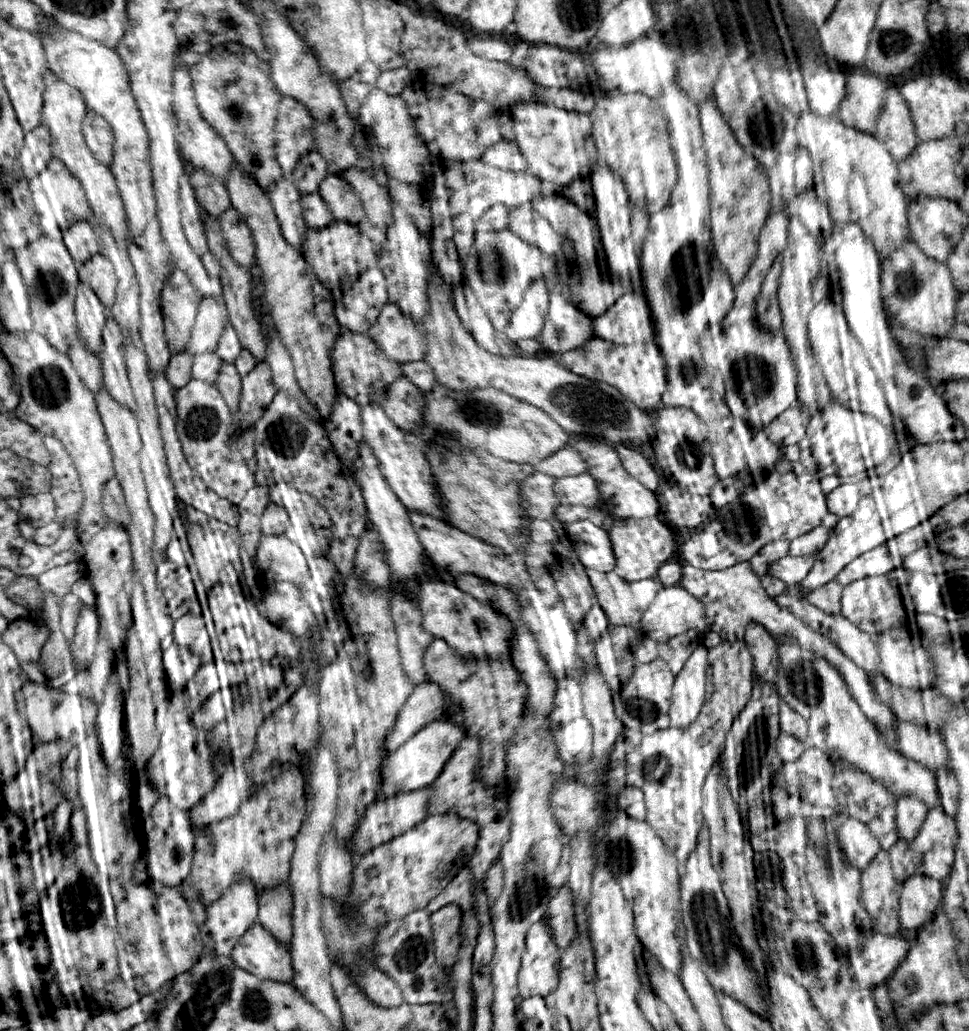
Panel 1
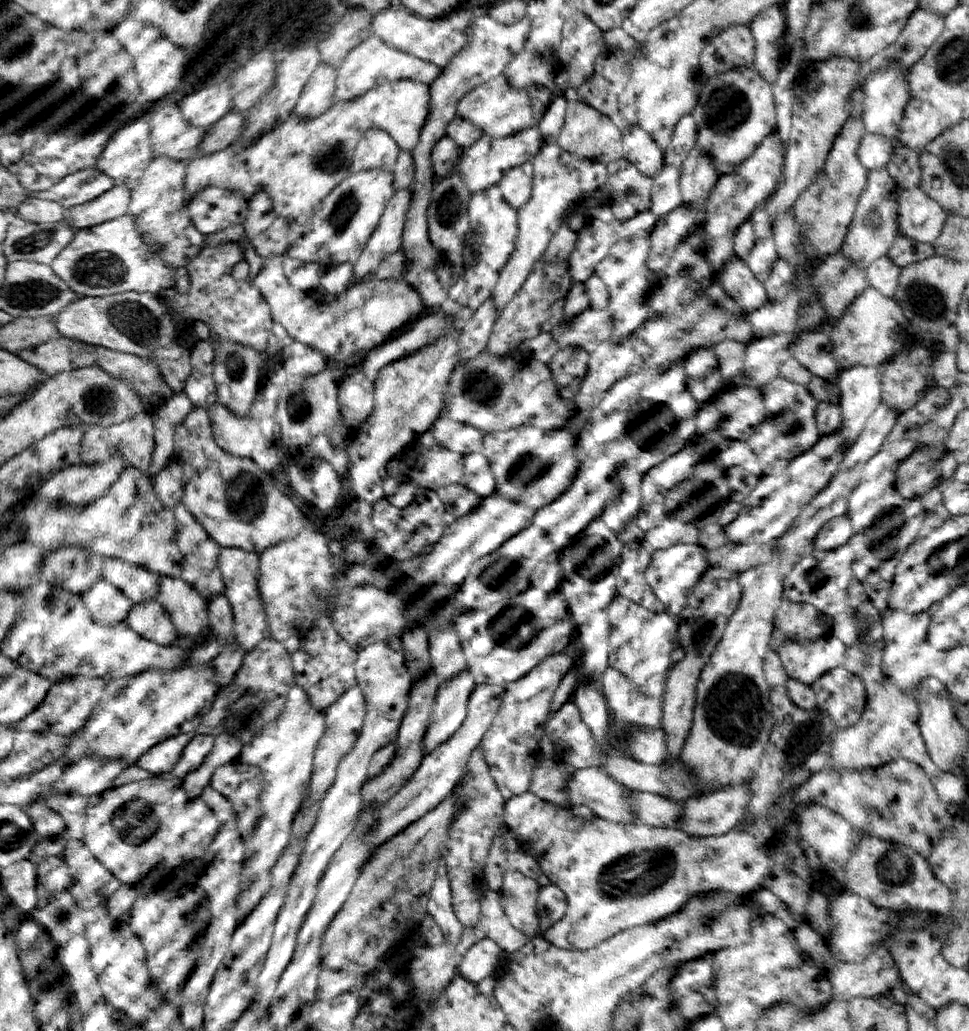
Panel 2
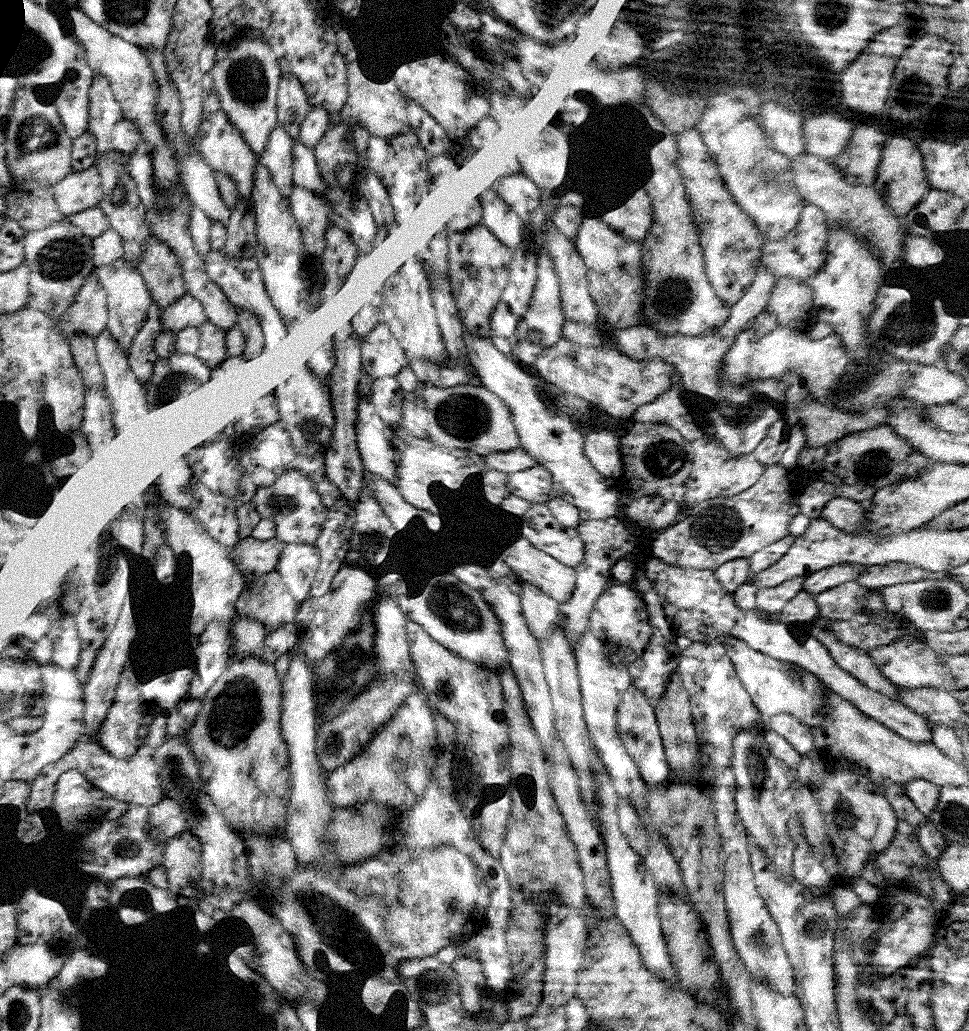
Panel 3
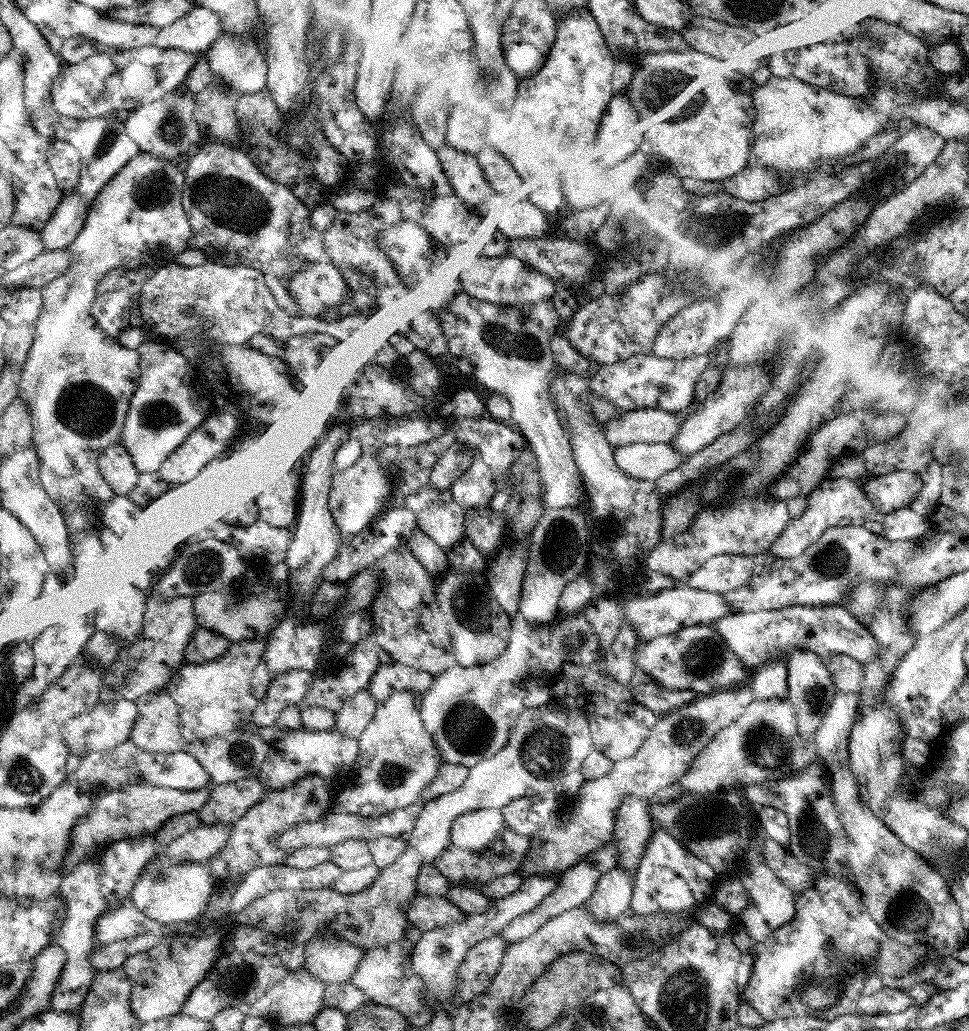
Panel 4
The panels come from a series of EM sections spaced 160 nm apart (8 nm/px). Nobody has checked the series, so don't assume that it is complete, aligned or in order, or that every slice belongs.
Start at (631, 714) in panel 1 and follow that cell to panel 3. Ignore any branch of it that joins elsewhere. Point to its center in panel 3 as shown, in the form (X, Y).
(639, 730)

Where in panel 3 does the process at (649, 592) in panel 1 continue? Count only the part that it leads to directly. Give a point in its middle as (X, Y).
(538, 569)

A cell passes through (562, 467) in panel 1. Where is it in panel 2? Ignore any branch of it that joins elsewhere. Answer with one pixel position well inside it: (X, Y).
(462, 440)

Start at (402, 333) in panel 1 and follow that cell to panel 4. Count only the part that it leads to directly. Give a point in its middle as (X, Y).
(350, 720)

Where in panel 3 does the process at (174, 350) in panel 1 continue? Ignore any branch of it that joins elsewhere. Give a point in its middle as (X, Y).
(160, 269)

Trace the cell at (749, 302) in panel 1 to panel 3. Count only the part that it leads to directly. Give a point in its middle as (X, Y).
(744, 414)

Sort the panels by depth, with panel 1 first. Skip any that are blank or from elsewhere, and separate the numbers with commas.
1, 3, 2, 4

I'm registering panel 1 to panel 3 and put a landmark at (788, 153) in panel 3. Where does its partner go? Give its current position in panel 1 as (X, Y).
(777, 100)

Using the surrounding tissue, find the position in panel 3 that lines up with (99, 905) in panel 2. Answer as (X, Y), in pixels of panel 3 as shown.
(888, 896)

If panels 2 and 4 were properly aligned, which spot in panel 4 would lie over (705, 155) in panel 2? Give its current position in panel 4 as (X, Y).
(206, 836)

